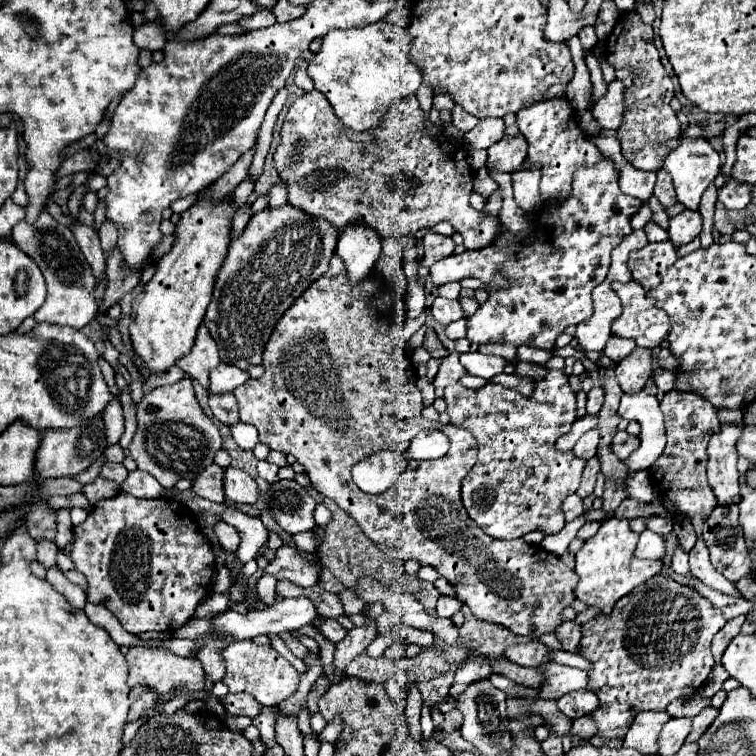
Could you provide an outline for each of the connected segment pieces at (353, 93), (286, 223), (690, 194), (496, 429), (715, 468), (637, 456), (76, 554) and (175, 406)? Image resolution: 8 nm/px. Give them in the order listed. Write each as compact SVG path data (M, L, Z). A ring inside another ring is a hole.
M376 21L360 29L334 29L322 39L322 49L308 63L314 87L326 95L338 119L366 131L380 123L390 105L420 87L420 73L410 65L410 35L388 21Z
M292 205L264 209L250 219L244 233L230 243L230 255L222 263L204 317L204 325L218 343L222 363L244 371L260 365L268 337L282 313L312 281L326 273L336 239L338 233L326 221L314 221Z
M678 137L678 145L668 153L668 157L664 159L662 165L674 181L674 189L676 189L676 197L678 201L686 207L686 209L698 209L700 205L700 197L704 193L704 189L716 179L716 175L720 173L720 155L712 149L712 145L698 137L698 139L690 139L690 137Z
M550 371L546 377L536 379L536 389L530 399L496 383L488 383L478 391L466 389L460 383L450 385L444 389L443 399L448 405L446 413L450 415L450 423L468 429L478 441L478 461L461 483L462 503L476 525L496 539L524 537L534 529L542 529L546 535L560 531L566 523L560 505L578 489L580 475L586 465L582 459L574 457L572 451L554 451L554 441L560 435L568 433L568 429L576 421L576 395L568 385L568 375L564 371Z
M722 425L718 433L710 435L708 445L708 483L716 493L718 503L734 505L740 503L740 483L736 459L738 453L734 449L738 433L742 433L744 425Z
M648 393L622 395L618 415L626 421L636 419L642 427L640 447L628 459L624 459L624 465L628 467L630 473L648 469L666 445L664 419L662 419L662 411L658 409L658 399Z
M124 491L116 493L114 497L108 497L108 499L102 499L94 505L94 509L90 511L88 519L76 527L76 541L72 545L72 551L70 551L70 559L76 567L76 571L80 571L86 579L88 579L88 601L94 601L94 603L102 603L106 609L110 609L116 619L120 621L120 625L128 631L128 633L146 633L146 631L174 631L178 627L182 627L184 623L188 623L192 617L194 617L194 609L196 605L210 593L210 585L212 585L212 573L214 573L214 551L212 547L206 543L204 535L196 529L196 525L192 523L192 519L184 513L182 505L174 499L168 499L168 497L160 497L160 499L140 499L140 497L134 497L134 495L128 495Z
M188 377L146 393L136 405L136 421L138 429L128 447L130 455L138 469L156 477L164 489L172 489L180 477L188 475L188 479L194 479L206 465L212 463L214 455L222 447L218 427L200 409Z

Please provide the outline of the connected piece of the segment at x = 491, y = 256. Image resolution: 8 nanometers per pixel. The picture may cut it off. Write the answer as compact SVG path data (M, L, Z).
M602 159L598 165L582 167L574 173L572 195L562 201L540 209L536 231L524 239L524 235L512 237L508 231L500 231L494 245L488 245L480 251L464 251L462 255L450 255L434 267L430 267L430 279L436 287L450 281L462 281L464 277L478 277L482 283L488 283L496 269L504 269L510 277L508 287L500 291L490 291L490 297L484 305L479 306L472 317L468 317L468 339L476 345L486 343L510 343L510 345L532 345L540 349L552 349L556 335L568 325L578 325L584 317L592 313L592 289L604 281L610 265L610 251L620 245L624 235L632 231L630 217L644 205L644 201L624 195L618 187L618 169L612 159Z

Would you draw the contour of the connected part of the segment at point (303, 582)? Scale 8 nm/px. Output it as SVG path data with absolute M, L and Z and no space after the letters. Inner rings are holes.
M282 545L274 559L268 563L266 569L262 569L264 575L274 575L278 581L286 579L290 583L296 583L300 587L312 587L318 581L318 571L312 565L312 561L302 559L294 547Z

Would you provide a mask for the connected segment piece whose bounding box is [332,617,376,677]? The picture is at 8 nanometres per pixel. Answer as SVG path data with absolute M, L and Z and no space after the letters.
M368 617L368 627L354 627L354 629L350 629L350 633L336 645L334 663L332 663L334 675L336 677L344 677L346 665L354 657L364 653L374 637L376 637L376 621L372 617Z

